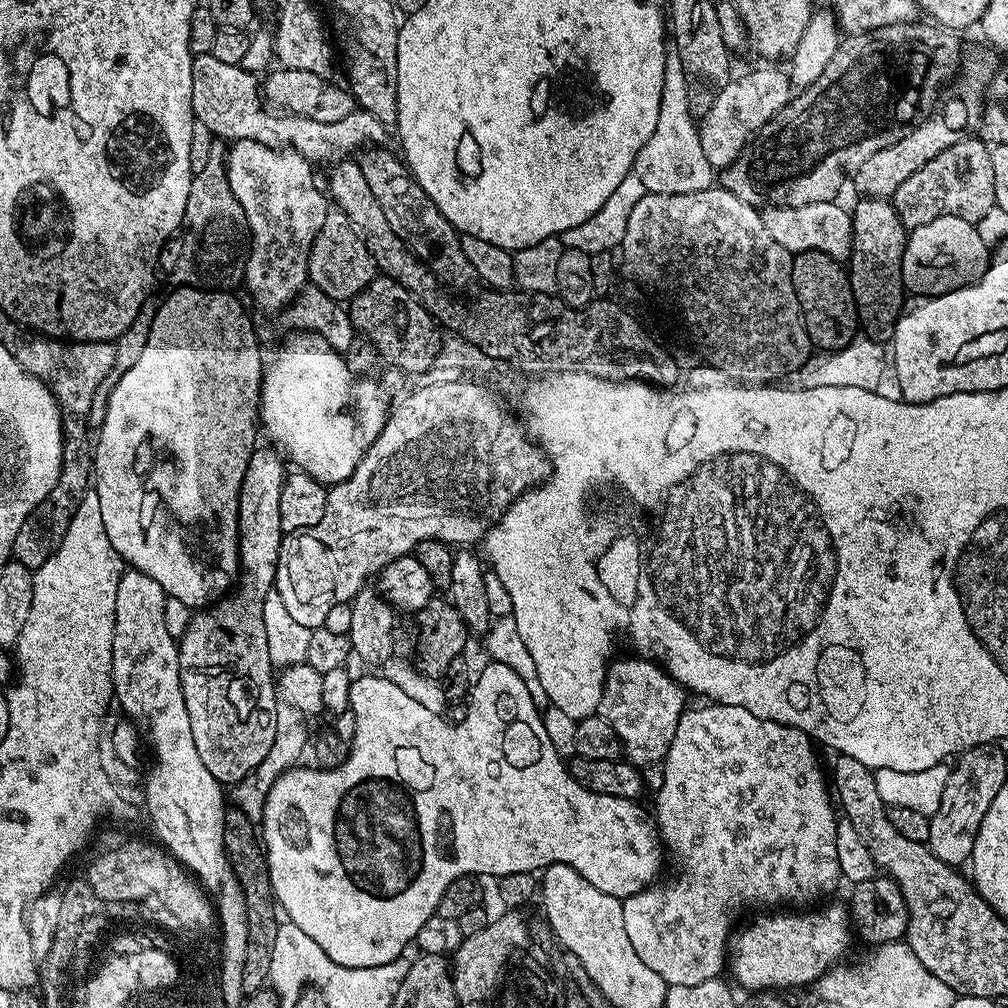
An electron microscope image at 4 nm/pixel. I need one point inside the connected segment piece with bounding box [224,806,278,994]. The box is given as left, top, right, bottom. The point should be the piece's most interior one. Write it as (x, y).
(242, 844)

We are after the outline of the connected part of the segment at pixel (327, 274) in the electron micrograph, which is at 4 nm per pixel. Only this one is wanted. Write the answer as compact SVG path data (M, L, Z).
M329 210L322 230L314 238L314 246L308 259L308 278L310 284L337 302L348 302L359 294L370 281L378 275L378 269L370 250L358 238L350 218L338 210Z

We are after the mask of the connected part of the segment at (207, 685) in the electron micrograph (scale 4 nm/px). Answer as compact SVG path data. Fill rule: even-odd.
M260 446L253 451L246 466L246 474L242 474L238 502L242 569L238 583L231 594L199 609L191 617L184 636L178 640L182 698L186 702L186 714L190 714L190 730L194 730L194 746L198 746L198 758L202 758L206 770L214 774L214 778L221 786L235 786L241 780L245 780L254 770L254 766L258 766L258 762L266 758L270 746L274 746L278 680L274 672L272 676L274 661L270 658L270 646L266 642L266 622L262 622L262 606L276 583L278 550L280 540L285 534L280 529L278 518L278 497L282 495L285 475L285 461L275 448Z

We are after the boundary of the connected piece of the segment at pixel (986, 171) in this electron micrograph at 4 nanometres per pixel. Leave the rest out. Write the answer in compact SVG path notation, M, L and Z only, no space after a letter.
M962 138L954 146L942 150L938 158L930 158L918 174L910 174L902 186L890 197L904 227L911 230L934 222L934 218L957 216L963 220L978 222L988 211L996 207L994 198L994 173L990 170L989 145L983 139Z

